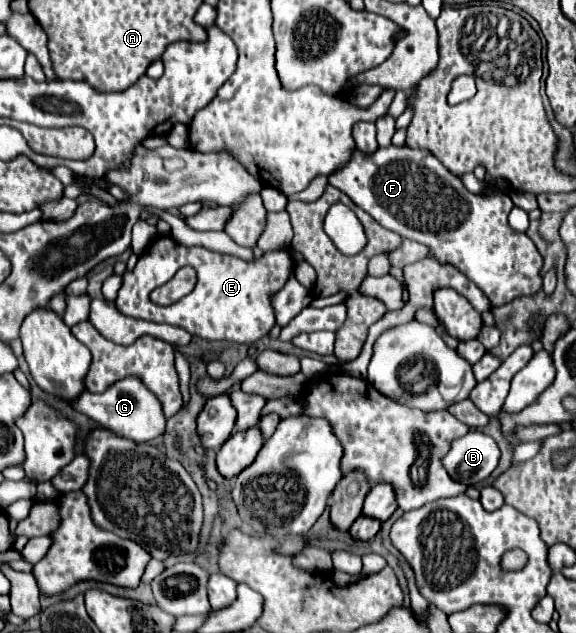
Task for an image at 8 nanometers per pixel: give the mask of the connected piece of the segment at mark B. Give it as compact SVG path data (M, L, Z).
M468 431L464 437L460 437L452 443L450 453L444 457L444 467L454 481L460 481L466 485L476 485L476 483L484 481L496 469L498 461L500 461L500 449L498 449L496 441L480 431Z

